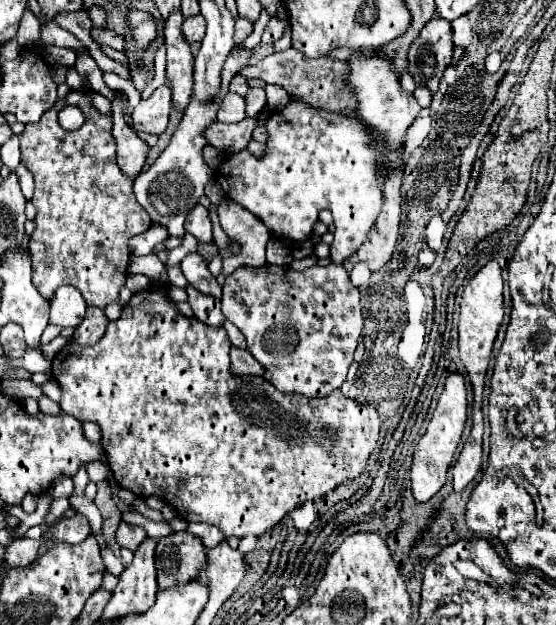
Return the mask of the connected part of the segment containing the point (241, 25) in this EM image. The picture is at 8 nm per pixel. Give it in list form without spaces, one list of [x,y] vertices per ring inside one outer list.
[[[236,18],[236,34],[234,34],[234,42],[236,44],[240,44],[240,42],[244,42],[250,34],[252,34],[252,30],[254,30],[254,24],[250,24],[246,18]]]

